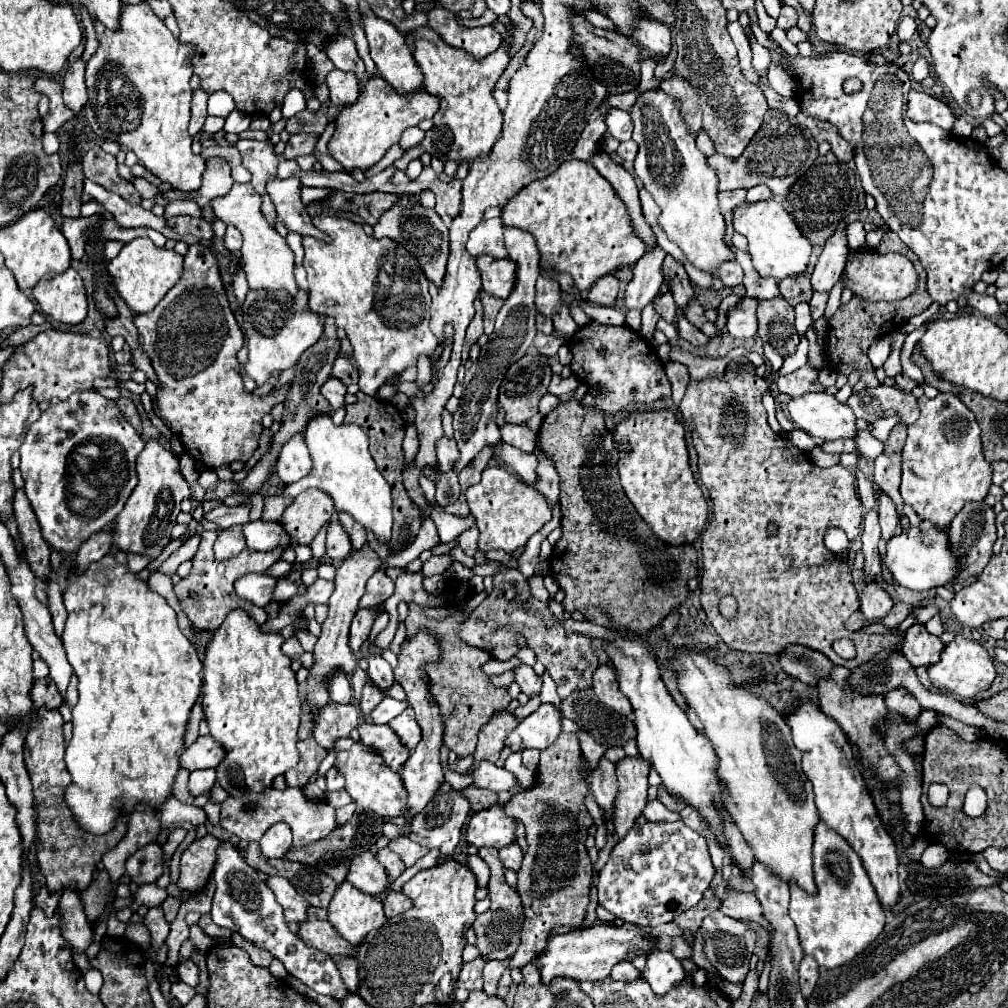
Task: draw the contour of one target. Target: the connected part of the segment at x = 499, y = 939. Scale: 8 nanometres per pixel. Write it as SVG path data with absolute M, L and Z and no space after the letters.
M481 847L479 849L479 857L491 867L491 881L489 881L489 897L495 899L495 905L489 907L489 911L477 915L473 929L477 935L477 949L481 951L481 955L487 955L489 959L509 959L519 945L519 933L521 933L521 925L523 925L523 905L521 905L521 897L517 895L515 889L511 889L505 883L503 877L503 863L499 861L499 851L497 849L489 849L489 847Z

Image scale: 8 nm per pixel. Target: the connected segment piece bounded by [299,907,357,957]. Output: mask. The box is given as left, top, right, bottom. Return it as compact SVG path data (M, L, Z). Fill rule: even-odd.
M309 907L309 921L301 923L301 931L299 931L301 939L311 945L317 947L319 951L325 951L331 957L351 957L357 951L357 945L347 943L329 923L327 919L327 909L317 909L317 907Z

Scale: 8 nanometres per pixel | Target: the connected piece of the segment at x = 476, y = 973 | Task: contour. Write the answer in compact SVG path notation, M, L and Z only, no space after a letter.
M481 957L463 965L457 985L455 985L455 1001L465 1001L465 997L469 997L471 991L483 989L483 975L481 975L483 965L485 961Z

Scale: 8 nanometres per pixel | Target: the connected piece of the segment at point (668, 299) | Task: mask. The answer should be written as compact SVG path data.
M667 293L667 295L661 295L661 297L657 297L655 299L655 307L657 307L657 311L661 313L661 317L663 319L667 319L669 323L673 323L673 317L675 317L675 301L673 301L673 297Z

